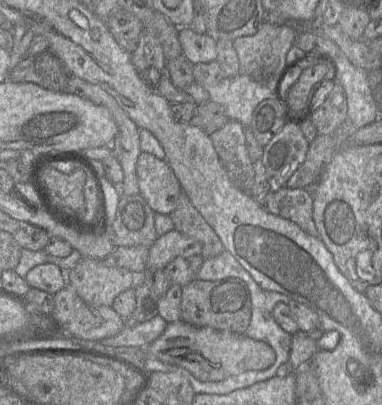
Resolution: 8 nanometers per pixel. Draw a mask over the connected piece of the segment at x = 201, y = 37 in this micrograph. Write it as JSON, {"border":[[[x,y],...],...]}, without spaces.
{"border":[[[178,27],[182,54],[193,65],[209,63],[217,59],[216,40],[207,33],[198,34],[190,27]]]}

